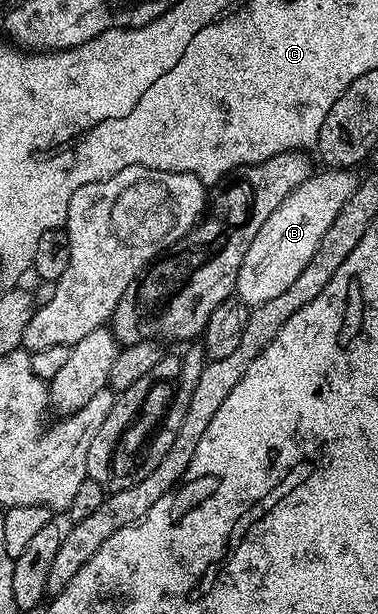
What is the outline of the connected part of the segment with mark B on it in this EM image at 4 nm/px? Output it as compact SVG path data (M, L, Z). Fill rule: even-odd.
M350 169L316 171L272 211L272 215L264 221L252 239L244 255L244 263L240 265L235 289L238 299L249 307L266 303L273 296L280 295L304 271L305 264L312 259L325 232L331 227L344 203L352 197L352 192L356 191L360 179L353 173Z

